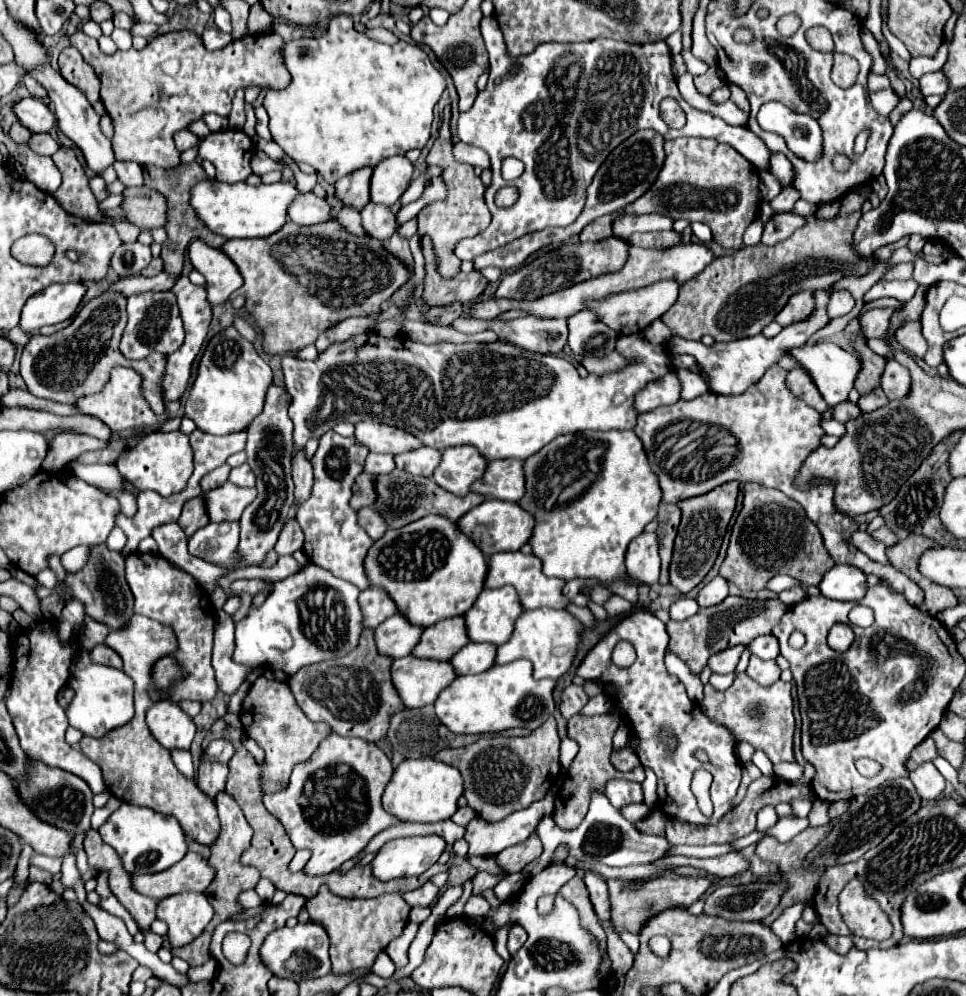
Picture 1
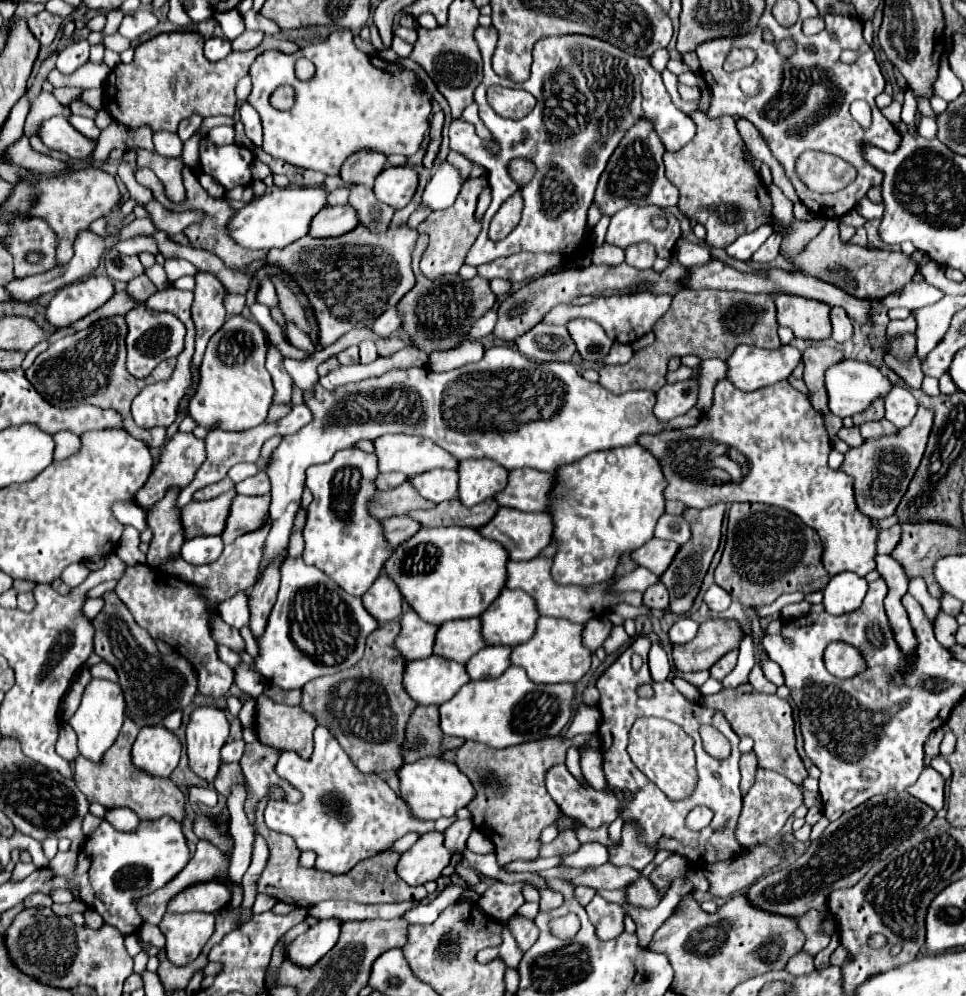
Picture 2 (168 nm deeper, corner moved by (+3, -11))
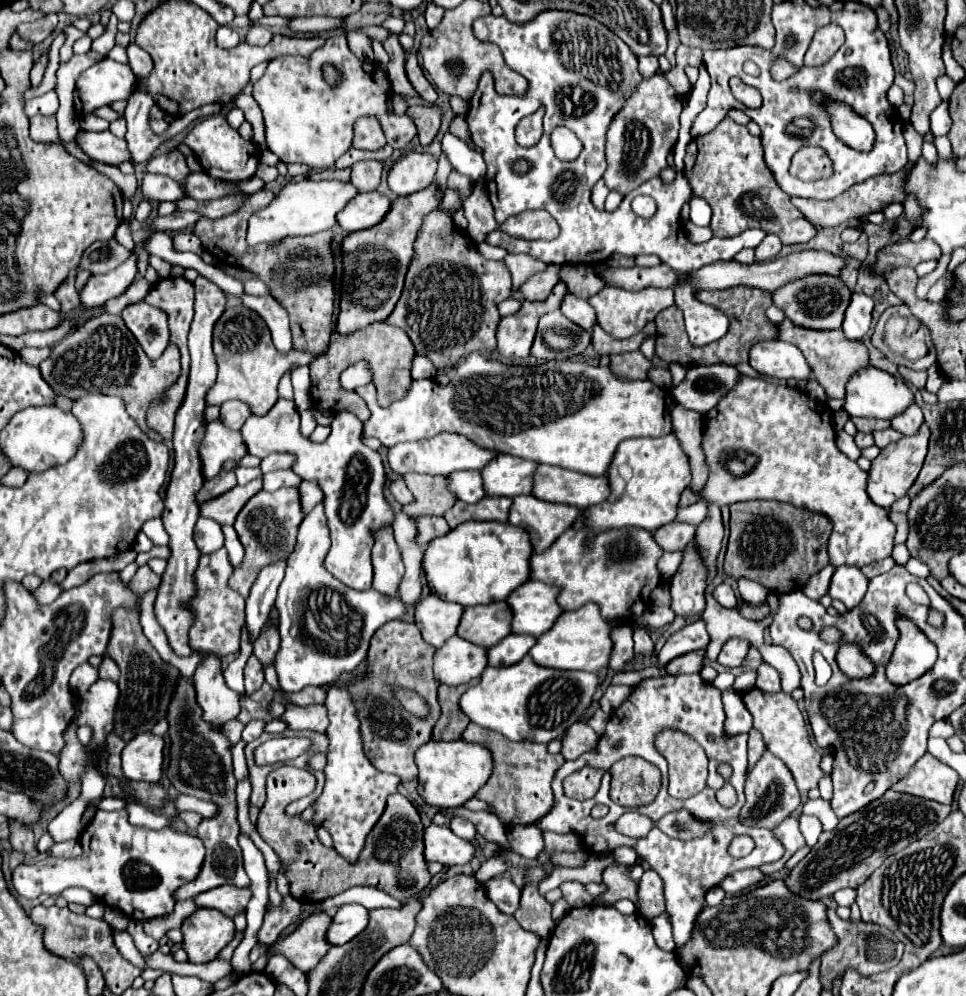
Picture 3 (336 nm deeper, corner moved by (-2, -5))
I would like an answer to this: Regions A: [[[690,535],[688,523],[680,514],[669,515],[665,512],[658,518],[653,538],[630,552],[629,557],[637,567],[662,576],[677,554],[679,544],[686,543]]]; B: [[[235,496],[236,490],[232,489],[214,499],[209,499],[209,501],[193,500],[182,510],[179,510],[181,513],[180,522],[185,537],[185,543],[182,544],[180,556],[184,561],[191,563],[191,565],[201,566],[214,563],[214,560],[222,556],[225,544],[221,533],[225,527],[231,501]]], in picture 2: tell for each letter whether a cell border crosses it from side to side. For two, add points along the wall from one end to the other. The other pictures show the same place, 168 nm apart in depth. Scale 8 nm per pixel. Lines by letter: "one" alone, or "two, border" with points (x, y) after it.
A: two, border (653, 538), (674, 540), (678, 544)
B: two, border (220, 535), (203, 534), (185, 540)

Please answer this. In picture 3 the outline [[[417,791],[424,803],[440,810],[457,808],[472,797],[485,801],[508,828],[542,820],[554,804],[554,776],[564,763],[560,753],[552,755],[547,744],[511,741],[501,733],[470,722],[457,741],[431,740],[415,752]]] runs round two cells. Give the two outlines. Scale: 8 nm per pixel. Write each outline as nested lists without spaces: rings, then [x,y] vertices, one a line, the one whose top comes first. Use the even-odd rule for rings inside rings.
[[[472,722],[463,731],[462,739],[468,743],[483,744],[490,749],[494,763],[493,774],[475,797],[488,803],[490,810],[500,817],[500,821],[507,828],[534,824],[550,812],[554,804],[555,772],[564,763],[560,753],[550,754],[547,744],[536,741],[511,741],[501,733],[490,731]]]
[[[462,738],[457,741],[431,740],[417,749],[414,758],[418,767],[418,795],[424,803],[444,811],[461,807],[475,797],[494,769],[490,749],[480,743],[468,743]]]

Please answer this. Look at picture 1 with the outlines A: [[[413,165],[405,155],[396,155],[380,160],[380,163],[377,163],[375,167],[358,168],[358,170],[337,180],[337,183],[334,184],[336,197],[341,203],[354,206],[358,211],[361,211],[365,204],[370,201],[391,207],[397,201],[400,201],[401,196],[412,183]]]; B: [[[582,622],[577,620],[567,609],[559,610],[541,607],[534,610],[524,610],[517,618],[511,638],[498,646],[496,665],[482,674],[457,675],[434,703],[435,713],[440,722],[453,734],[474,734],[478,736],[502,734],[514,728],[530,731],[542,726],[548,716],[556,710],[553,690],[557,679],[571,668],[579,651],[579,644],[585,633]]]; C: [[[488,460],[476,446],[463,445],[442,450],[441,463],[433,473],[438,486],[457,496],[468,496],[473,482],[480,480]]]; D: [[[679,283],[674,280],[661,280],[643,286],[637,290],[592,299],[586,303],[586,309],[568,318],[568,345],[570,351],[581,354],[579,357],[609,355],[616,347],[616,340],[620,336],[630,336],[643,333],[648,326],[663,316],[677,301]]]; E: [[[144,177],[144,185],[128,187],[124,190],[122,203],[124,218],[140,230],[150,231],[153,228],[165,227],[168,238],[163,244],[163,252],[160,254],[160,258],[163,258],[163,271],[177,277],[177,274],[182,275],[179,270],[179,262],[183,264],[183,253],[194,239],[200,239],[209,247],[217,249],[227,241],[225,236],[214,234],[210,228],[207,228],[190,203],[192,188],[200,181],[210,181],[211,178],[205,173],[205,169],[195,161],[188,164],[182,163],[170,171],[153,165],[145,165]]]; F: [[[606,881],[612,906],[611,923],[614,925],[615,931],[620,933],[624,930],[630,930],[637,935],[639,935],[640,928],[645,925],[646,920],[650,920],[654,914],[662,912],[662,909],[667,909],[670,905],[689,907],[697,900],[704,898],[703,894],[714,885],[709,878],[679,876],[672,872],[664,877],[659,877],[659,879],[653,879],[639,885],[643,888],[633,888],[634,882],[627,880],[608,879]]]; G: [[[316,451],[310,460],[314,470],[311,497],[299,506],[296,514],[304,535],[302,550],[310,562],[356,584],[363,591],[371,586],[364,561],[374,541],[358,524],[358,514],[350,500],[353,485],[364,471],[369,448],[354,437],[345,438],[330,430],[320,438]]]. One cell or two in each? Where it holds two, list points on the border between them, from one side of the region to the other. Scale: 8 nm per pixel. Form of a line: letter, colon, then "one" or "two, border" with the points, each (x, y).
A: two, border (373, 167), (369, 180), (370, 200)
B: two, border (496, 664), (524, 658), (531, 662), (532, 674), (537, 679), (556, 679)
C: one
D: two, border (586, 309), (594, 311), (620, 335)
E: two, border (144, 186), (156, 188), (164, 195), (167, 205), (165, 226)
F: one
G: one

